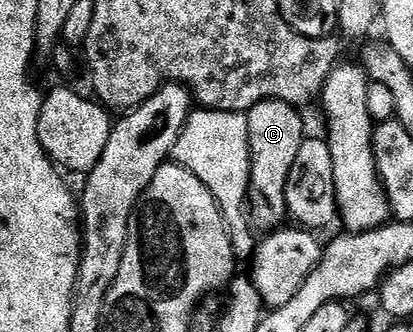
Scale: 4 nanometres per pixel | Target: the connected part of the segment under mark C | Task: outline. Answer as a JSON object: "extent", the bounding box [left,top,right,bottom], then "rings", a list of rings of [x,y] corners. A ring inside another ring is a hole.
{"extent":[247,101,307,231],"rings":[[[261,101],[247,114],[251,151],[247,216],[254,230],[277,231],[286,224],[287,179],[291,171],[291,163],[295,163],[295,155],[299,155],[301,144],[307,140],[305,121],[297,113],[300,112],[285,101]]]}

